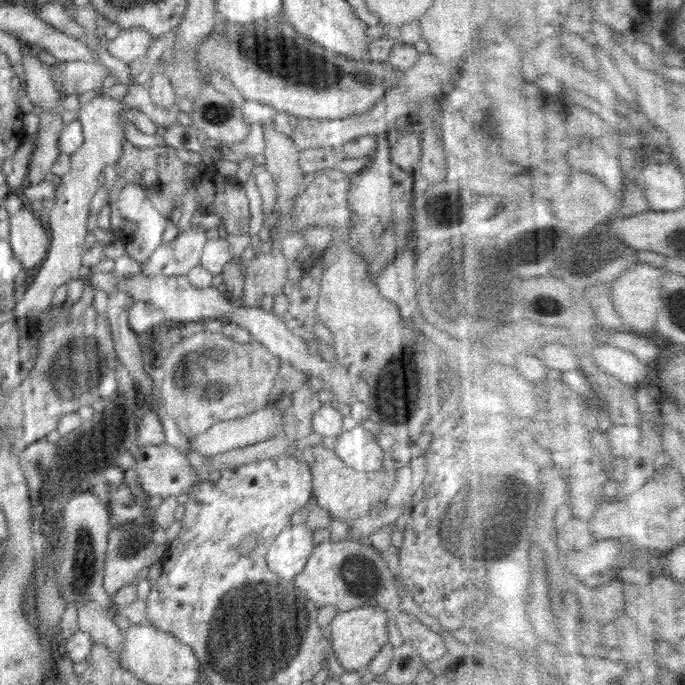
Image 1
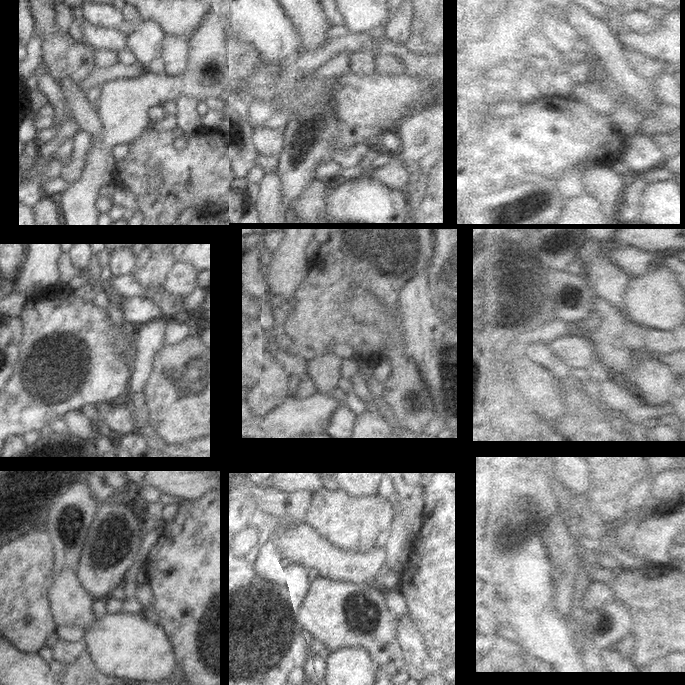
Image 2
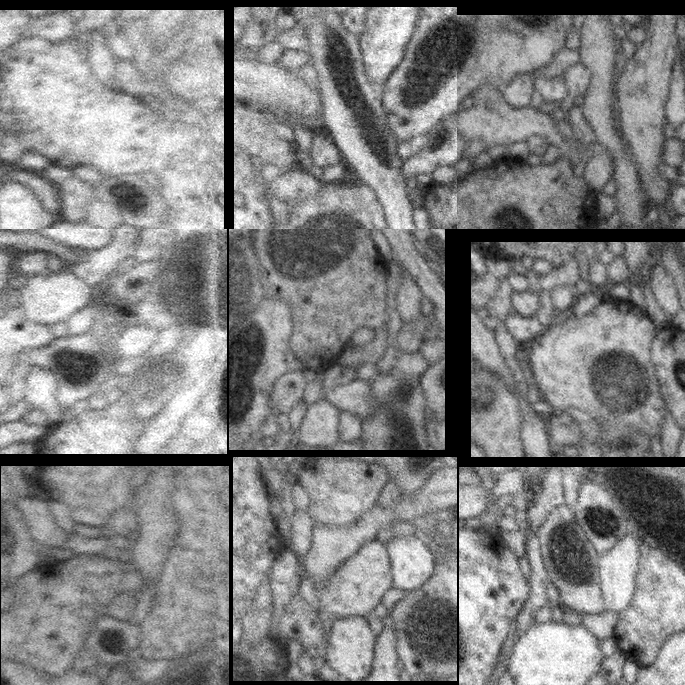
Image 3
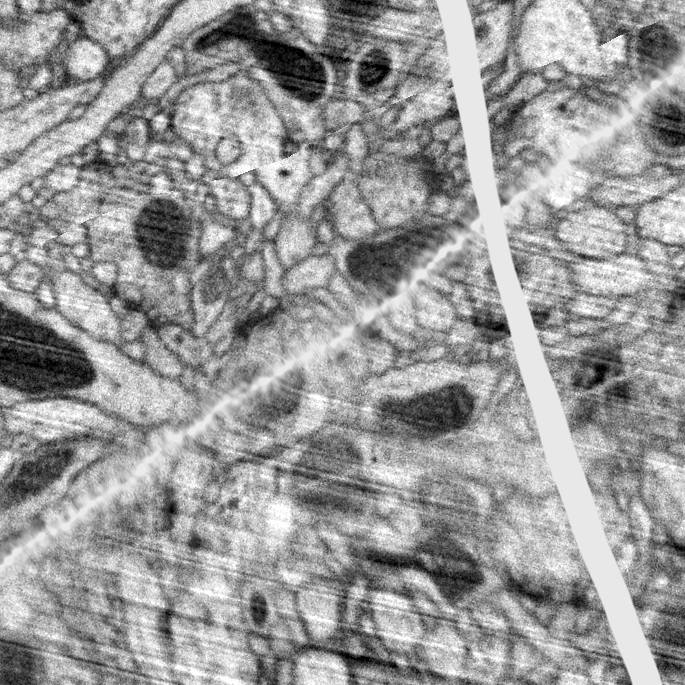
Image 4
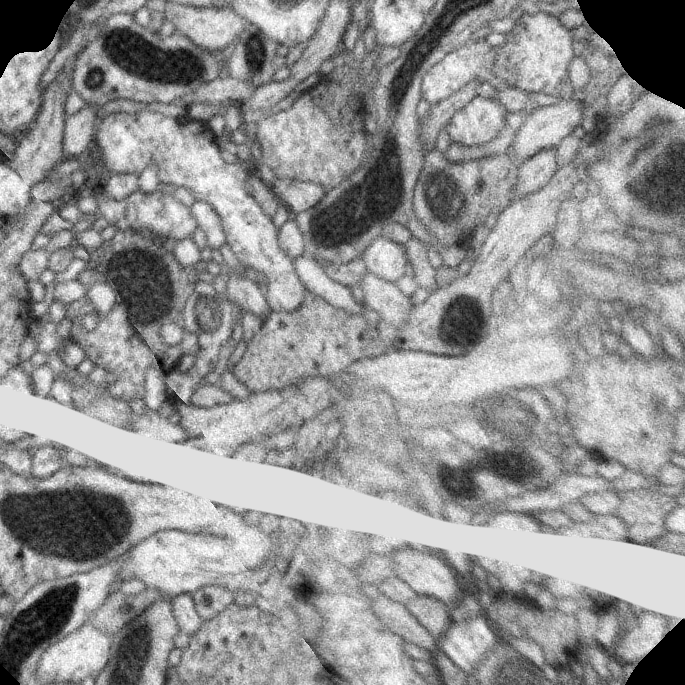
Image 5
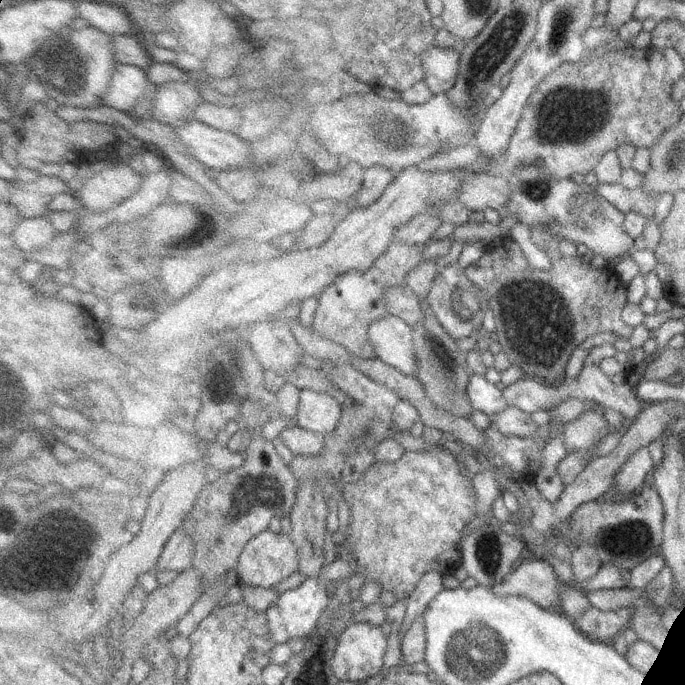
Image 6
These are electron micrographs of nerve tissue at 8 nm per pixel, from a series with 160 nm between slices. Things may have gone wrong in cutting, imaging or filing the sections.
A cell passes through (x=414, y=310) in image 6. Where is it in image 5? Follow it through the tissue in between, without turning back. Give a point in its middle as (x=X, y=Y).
(x=243, y=292)

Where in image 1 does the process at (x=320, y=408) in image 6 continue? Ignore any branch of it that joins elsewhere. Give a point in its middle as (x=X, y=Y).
(x=357, y=449)

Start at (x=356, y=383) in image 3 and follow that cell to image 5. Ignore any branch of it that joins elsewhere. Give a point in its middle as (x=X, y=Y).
(x=391, y=303)

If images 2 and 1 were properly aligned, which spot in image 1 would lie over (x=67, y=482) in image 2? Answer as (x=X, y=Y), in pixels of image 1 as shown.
(x=80, y=485)

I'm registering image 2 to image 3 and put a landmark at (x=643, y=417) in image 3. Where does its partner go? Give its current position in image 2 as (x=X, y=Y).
(x=32, y=402)

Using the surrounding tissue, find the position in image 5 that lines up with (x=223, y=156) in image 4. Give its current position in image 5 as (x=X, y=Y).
(x=167, y=176)

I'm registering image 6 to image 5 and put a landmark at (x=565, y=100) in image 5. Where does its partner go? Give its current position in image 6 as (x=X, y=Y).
(x=181, y=608)

